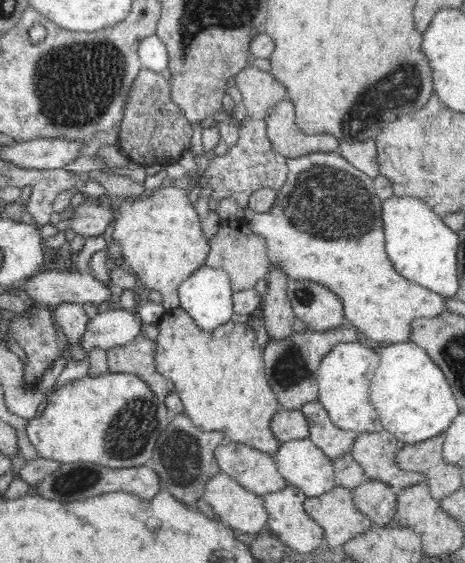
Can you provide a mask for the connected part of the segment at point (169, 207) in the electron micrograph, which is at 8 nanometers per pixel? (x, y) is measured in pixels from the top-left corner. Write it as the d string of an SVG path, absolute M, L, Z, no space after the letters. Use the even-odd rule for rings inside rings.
M164 185L155 189L150 197L122 200L116 204L118 218L113 226L113 239L121 245L122 264L124 268L133 271L138 287L158 290L164 296L162 304L167 310L180 306L179 293L177 293L179 284L187 280L197 268L203 266L209 254L209 239L203 233L194 203L189 200L190 188L191 185L189 187Z

